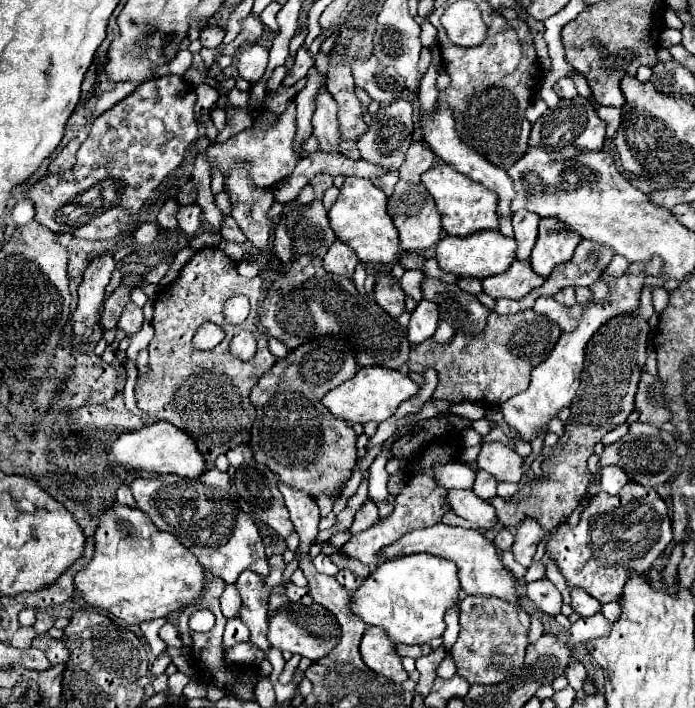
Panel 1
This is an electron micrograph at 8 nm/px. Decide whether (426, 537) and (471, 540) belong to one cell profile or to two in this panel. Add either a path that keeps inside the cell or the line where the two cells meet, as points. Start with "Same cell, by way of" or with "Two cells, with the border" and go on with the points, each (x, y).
Same cell, by way of (447, 547)

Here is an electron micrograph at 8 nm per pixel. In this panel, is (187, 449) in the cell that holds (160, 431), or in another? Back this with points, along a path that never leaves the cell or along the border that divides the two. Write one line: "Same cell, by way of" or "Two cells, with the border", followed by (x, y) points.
Same cell, by way of (173, 446)

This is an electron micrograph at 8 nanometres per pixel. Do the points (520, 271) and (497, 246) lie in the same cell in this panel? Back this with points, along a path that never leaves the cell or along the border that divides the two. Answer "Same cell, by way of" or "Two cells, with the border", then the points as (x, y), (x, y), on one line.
Two cells, with the border (482, 281), (489, 278), (489, 276), (498, 276), (503, 274), (503, 272), (507, 272), (511, 264), (518, 259)

